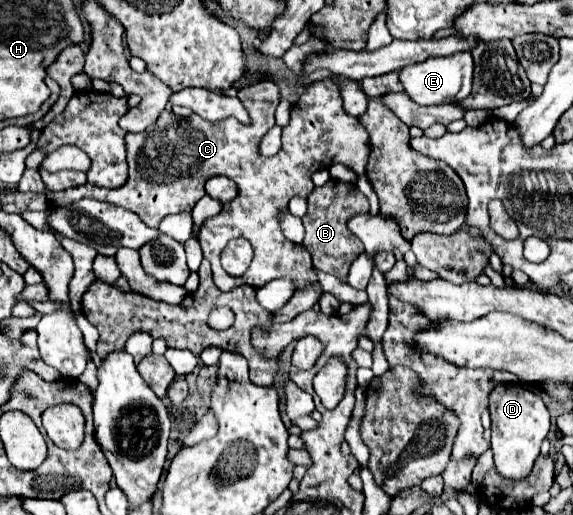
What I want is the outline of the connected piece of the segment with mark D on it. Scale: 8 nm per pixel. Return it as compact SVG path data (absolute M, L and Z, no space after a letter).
M497 386L489 396L491 412L491 450L495 458L495 470L505 480L525 480L537 456L541 454L541 442L549 432L549 412L537 392L515 388L515 386Z

